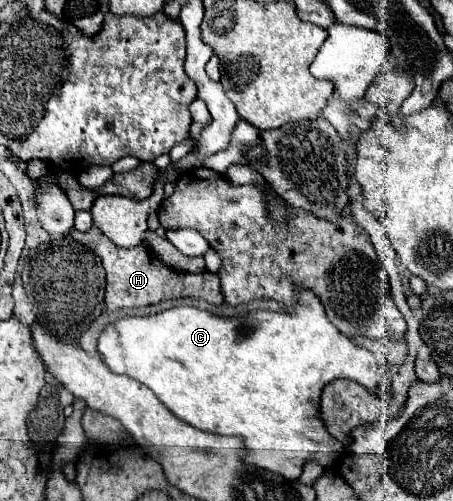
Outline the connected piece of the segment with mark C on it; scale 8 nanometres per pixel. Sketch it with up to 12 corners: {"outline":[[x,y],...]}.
{"outline":[[296,304],[194,306],[102,332],[112,372],[300,478],[346,446],[328,382],[384,400],[380,360]]}

